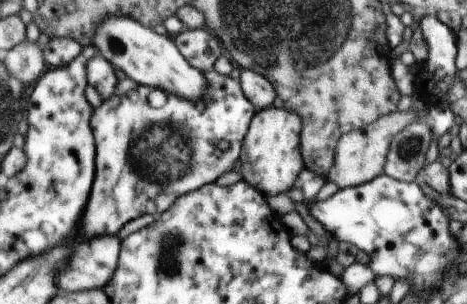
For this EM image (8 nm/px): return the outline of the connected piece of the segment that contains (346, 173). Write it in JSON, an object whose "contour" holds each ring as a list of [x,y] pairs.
{"contour":[[[412,107],[403,111],[395,110],[393,113],[378,117],[376,121],[368,126],[344,134],[338,140],[337,146],[334,149],[333,166],[329,170],[326,180],[333,182],[338,189],[341,189],[362,185],[381,175],[393,136],[418,118],[419,114],[413,111]]]}

